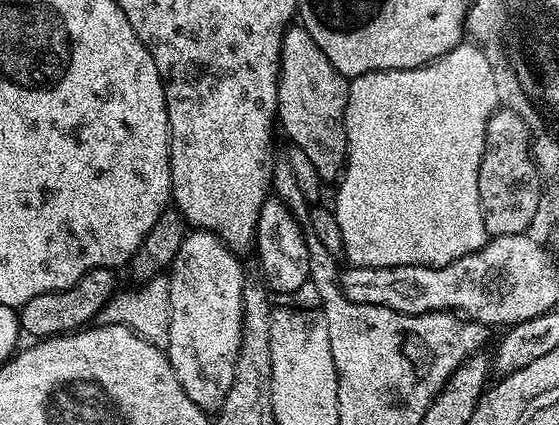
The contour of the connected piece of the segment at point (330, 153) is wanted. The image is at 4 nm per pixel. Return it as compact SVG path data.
M303 25L289 26L284 32L284 44L280 50L280 88L276 102L278 123L284 126L285 133L296 141L295 146L304 151L306 157L310 157L316 170L324 177L335 171L337 174L346 162L348 138L344 128L344 114L348 104L348 84L346 76L334 67Z

